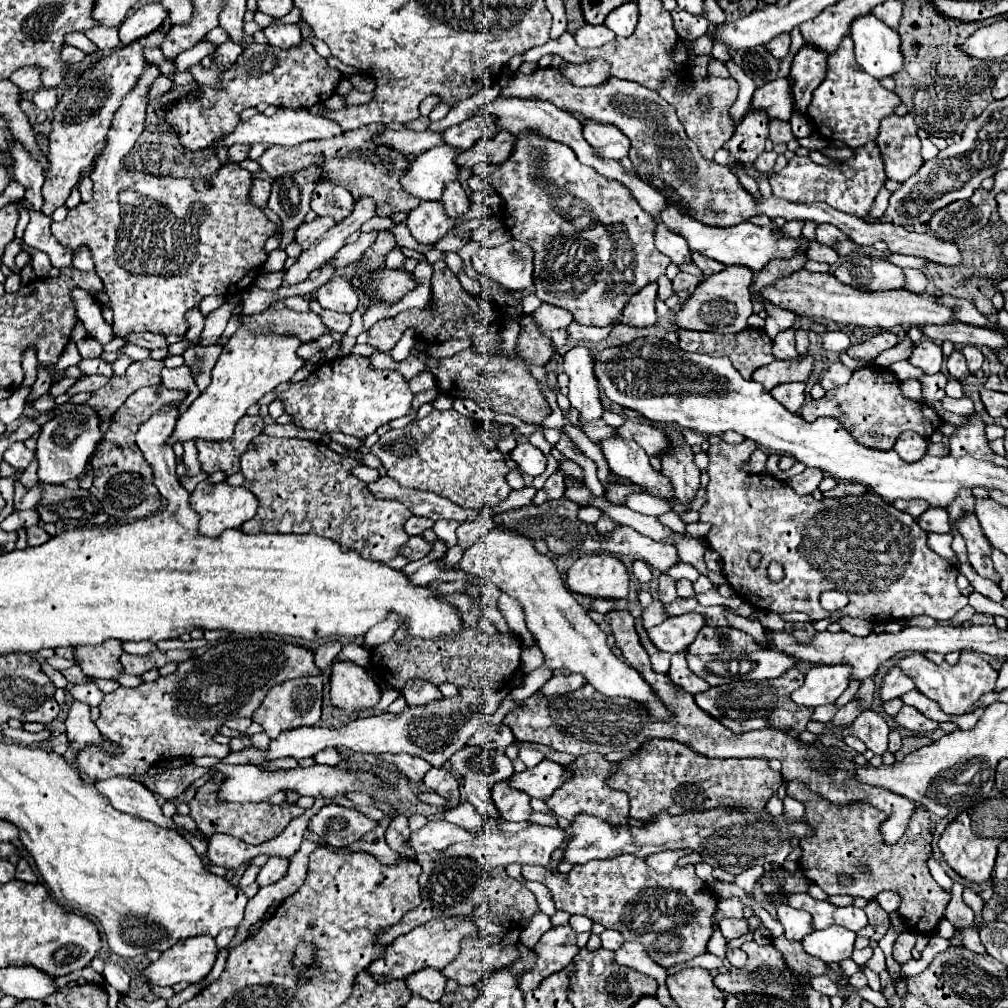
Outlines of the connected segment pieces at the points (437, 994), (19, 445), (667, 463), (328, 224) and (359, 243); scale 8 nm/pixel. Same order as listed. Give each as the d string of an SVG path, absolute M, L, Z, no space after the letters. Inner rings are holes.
M424 968L420 972L414 972L412 976L406 978L406 986L410 988L410 994L422 996L430 1002L438 1002L444 996L444 986L446 978L432 968Z
M14 442L14 444L4 452L4 460L6 460L10 466L14 466L14 468L24 470L24 468L28 468L28 464L34 460L34 450L28 450L28 448L24 446L24 442Z
M666 430L668 438L672 442L672 450L660 458L662 474L666 474L676 490L676 502L672 506L672 512L678 516L688 512L688 504L696 496L700 488L700 468L694 464L694 454L690 446L684 442L682 434L678 430Z
M316 218L314 222L310 224L302 224L298 230L296 230L296 242L302 246L302 250L310 248L326 230L330 230L336 222L330 220L330 218Z
M372 230L372 232L366 232L366 234L360 234L360 238L354 242L354 244L346 244L330 262L336 266L336 268L342 268L342 266L348 266L350 262L358 260L366 248L370 248L370 244L374 244L378 236L378 230Z

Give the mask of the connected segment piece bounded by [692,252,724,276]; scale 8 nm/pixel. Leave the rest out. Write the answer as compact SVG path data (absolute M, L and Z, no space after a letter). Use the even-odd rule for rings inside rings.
M692 252L692 262L694 262L702 272L704 272L704 276L712 276L712 274L724 270L724 266L722 266L720 262L710 260L710 258L706 258L706 256L698 254L698 252Z

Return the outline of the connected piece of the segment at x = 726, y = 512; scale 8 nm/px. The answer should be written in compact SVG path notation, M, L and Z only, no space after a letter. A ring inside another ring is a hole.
M722 440L720 444L710 446L710 484L706 490L708 502L700 510L700 520L712 524L706 540L710 548L720 554L722 572L742 600L750 600L750 604L758 610L770 610L778 614L806 612L810 618L820 620L828 618L828 612L820 606L820 594L826 590L838 590L846 592L850 602L836 614L864 618L870 622L906 620L920 614L934 620L950 620L968 604L968 598L962 596L956 588L958 568L928 548L926 532L910 514L896 510L892 504L886 504L870 490L862 496L846 498L814 500L812 496L798 496L782 480L772 476L754 476L740 470L740 464L748 462L754 450L756 444L752 440L744 440L740 444L728 444ZM752 552L760 552L762 556L758 570L750 566L748 558ZM772 560L778 560L784 566L786 576L780 582L770 582L766 576L766 568Z

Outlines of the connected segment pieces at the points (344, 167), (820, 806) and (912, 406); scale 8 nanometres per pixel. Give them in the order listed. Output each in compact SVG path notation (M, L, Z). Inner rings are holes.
M370 124L370 126L362 126L354 132L344 132L342 136L336 136L330 140L312 140L312 142L304 142L304 144L298 144L292 148L270 146L256 162L272 178L278 178L278 176L302 170L302 168L310 168L310 166L322 166L324 180L334 180L336 184L344 184L354 198L358 198L358 196L374 198L374 202L378 206L376 208L378 216L388 216L394 210L410 212L410 210L418 208L420 200L406 194L400 186L400 178L408 170L406 156L402 156L390 148L376 146L372 142L372 138L376 134L380 134L382 130L386 130L382 124Z
M792 780L786 792L806 806L806 822L812 824L812 828L816 830L814 836L800 840L800 868L814 884L818 884L830 896L850 894L862 896L866 900L884 890L892 890L902 898L898 912L904 918L908 932L930 934L938 930L938 924L944 920L944 910L952 896L936 884L926 866L932 832L930 814L924 808L914 810L914 814L910 816L910 826L896 844L886 844L880 834L880 824L886 820L886 814L872 804L852 802L846 806L838 806L830 800L822 800L822 796L812 792L800 780ZM860 864L868 864L872 872L864 874L860 870ZM842 876L850 876L852 884L842 886Z
M872 366L856 370L848 384L828 390L824 398L810 400L802 406L802 418L808 420L820 416L836 418L854 436L854 440L858 440L858 444L866 444L866 448L878 450L892 450L892 444L904 430L914 430L929 440L942 424L942 418L934 408L902 396L900 382L894 374L890 374L890 370Z

